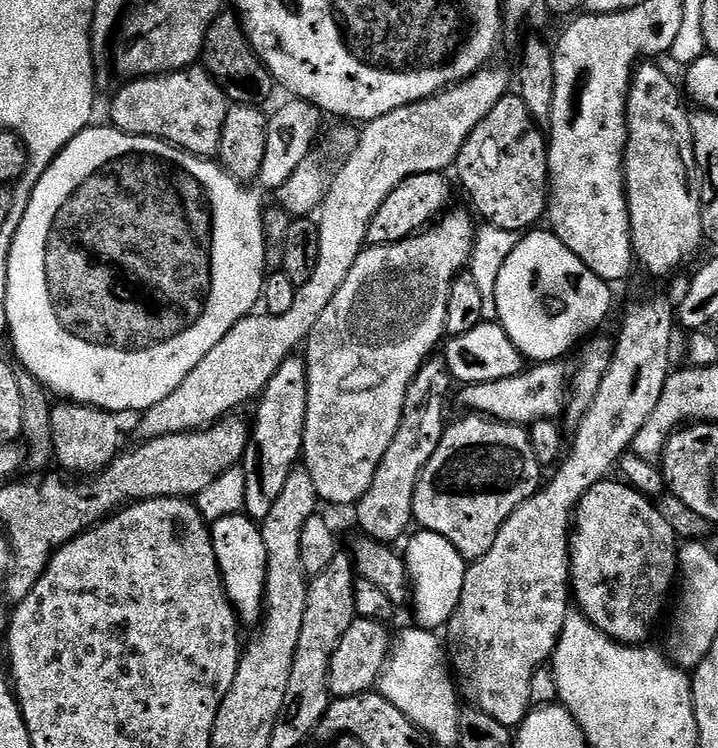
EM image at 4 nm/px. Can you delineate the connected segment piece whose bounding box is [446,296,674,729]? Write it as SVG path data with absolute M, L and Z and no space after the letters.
M660 296L638 301L625 314L620 324L620 337L614 340L612 361L602 378L602 386L598 386L598 394L586 415L579 417L580 429L573 440L571 437L570 447L562 463L553 471L557 472L553 474L552 481L549 484L547 481L530 499L522 502L522 506L518 506L518 510L506 518L502 530L498 530L494 546L490 546L482 558L468 564L462 598L446 625L446 651L458 681L459 695L471 707L502 722L502 726L515 729L528 717L533 707L530 678L534 678L537 670L551 661L570 611L570 533L574 527L574 513L580 506L580 499L591 488L613 475L620 460L631 449L638 432L645 426L647 418L654 413L670 373L668 363L672 360L672 324L674 328L673 301L671 304Z

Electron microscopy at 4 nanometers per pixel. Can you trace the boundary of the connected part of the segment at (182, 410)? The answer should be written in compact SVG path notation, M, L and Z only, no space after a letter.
M485 66L460 83L449 84L436 96L419 100L410 106L396 108L390 114L377 120L369 120L363 125L364 132L362 128L356 147L345 155L348 157L345 158L344 165L337 172L335 169L328 186L328 193L324 195L324 202L318 209L320 225L318 266L314 266L314 274L310 276L310 282L297 287L294 310L289 310L281 316L249 314L241 318L228 331L226 338L222 338L222 342L218 342L218 346L214 346L214 350L210 350L210 354L206 354L206 358L202 358L202 362L198 362L194 370L190 370L182 386L178 386L178 390L174 390L170 398L162 398L158 406L150 406L143 412L139 417L141 441L153 440L159 436L173 436L179 432L194 432L209 427L216 421L224 419L225 416L235 413L239 409L236 408L239 404L244 404L247 400L255 401L259 397L264 387L270 382L270 378L274 378L274 370L278 370L278 366L282 366L282 362L286 362L286 358L299 349L296 348L299 344L301 347L307 341L318 318L322 318L322 310L326 310L326 306L334 302L334 294L338 294L342 282L346 282L346 274L354 270L354 262L358 262L361 252L368 244L370 222L374 222L374 214L378 214L378 206L382 206L382 202L390 198L395 188L402 182L406 182L406 178L427 172L443 173L451 169L456 163L466 138L470 138L478 122L482 122L482 118L486 118L486 114L490 114L490 110L494 110L494 106L498 106L498 102L502 102L502 98L509 95L507 74L500 68L492 67Z

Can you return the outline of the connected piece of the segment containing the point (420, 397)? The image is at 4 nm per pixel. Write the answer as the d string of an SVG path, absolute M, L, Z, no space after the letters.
M429 358L418 370L414 382L410 382L398 434L394 434L394 442L390 442L374 474L370 490L366 490L364 497L354 506L356 520L360 523L359 531L370 539L395 545L396 539L400 535L403 537L409 531L408 527L413 527L412 503L416 480L426 462L434 458L434 450L438 450L438 442L442 442L444 437L444 415L448 412L448 395L452 387L452 371L448 368L448 361L443 358Z

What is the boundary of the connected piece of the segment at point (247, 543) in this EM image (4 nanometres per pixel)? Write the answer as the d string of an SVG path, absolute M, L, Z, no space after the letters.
M246 514L227 516L211 521L212 545L218 558L226 594L241 625L259 625L264 611L264 583L266 582L266 546L262 542L260 524Z

